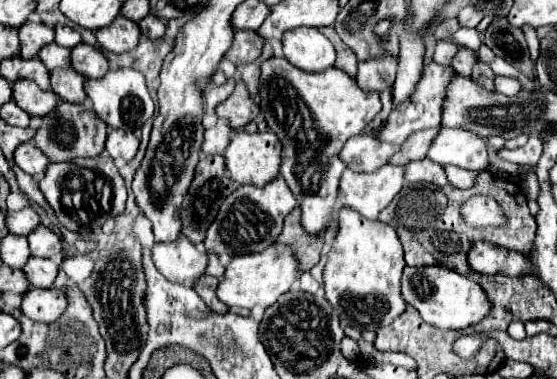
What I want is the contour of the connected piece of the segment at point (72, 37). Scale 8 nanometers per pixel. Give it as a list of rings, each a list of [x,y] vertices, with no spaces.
[[[57,24],[55,26],[55,42],[65,48],[75,48],[77,44],[81,44],[81,36],[75,28],[69,28],[65,24]]]

